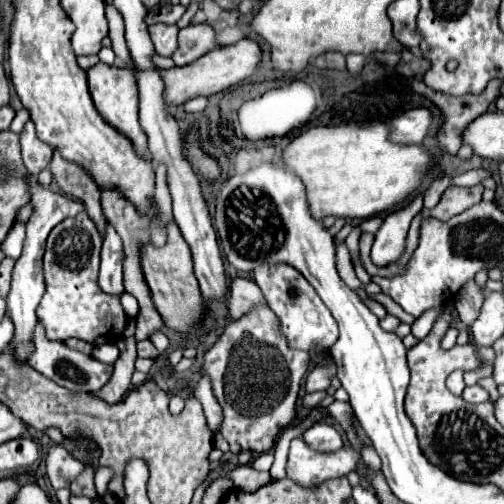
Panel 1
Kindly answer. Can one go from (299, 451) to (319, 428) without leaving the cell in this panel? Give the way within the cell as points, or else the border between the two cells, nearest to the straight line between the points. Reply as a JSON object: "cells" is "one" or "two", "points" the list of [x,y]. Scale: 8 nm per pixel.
{"cells":"two","points":[[303,438],[304,441],[306,441],[306,443],[312,449],[324,453],[337,451],[338,449],[341,449],[344,446]]}

